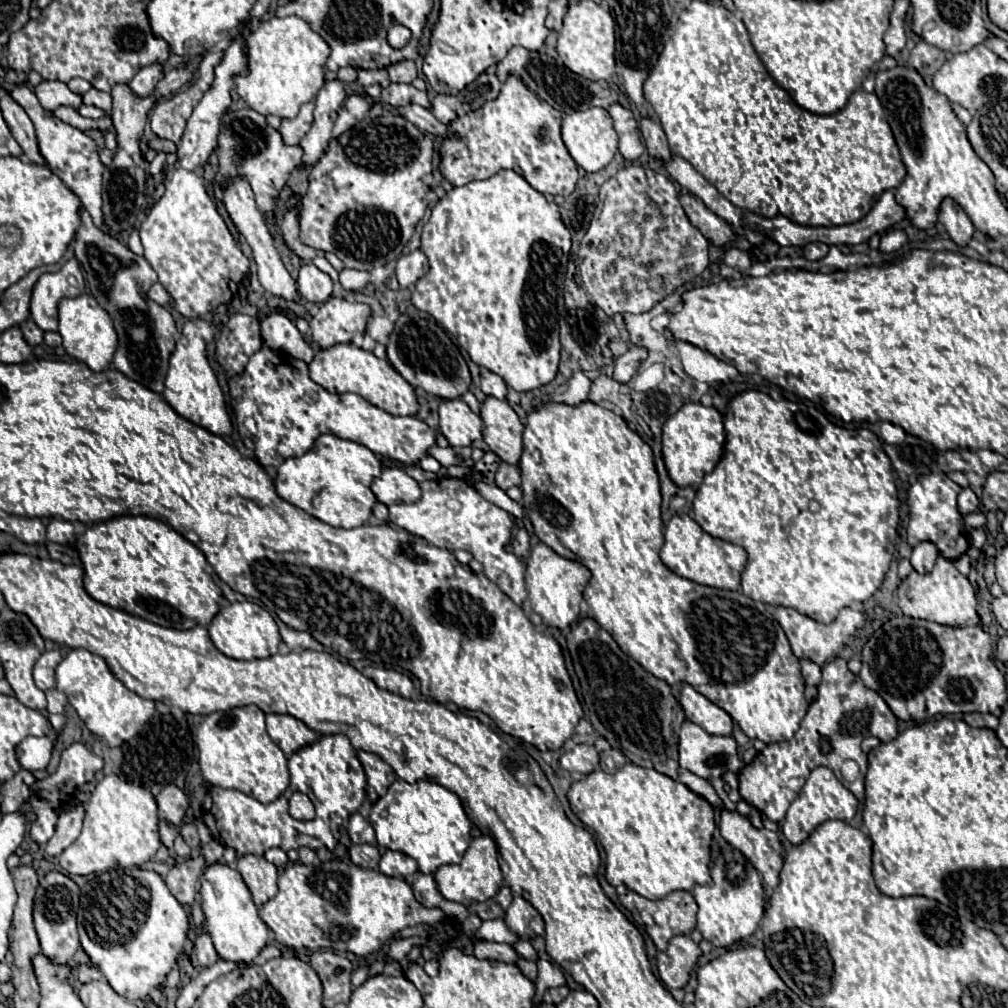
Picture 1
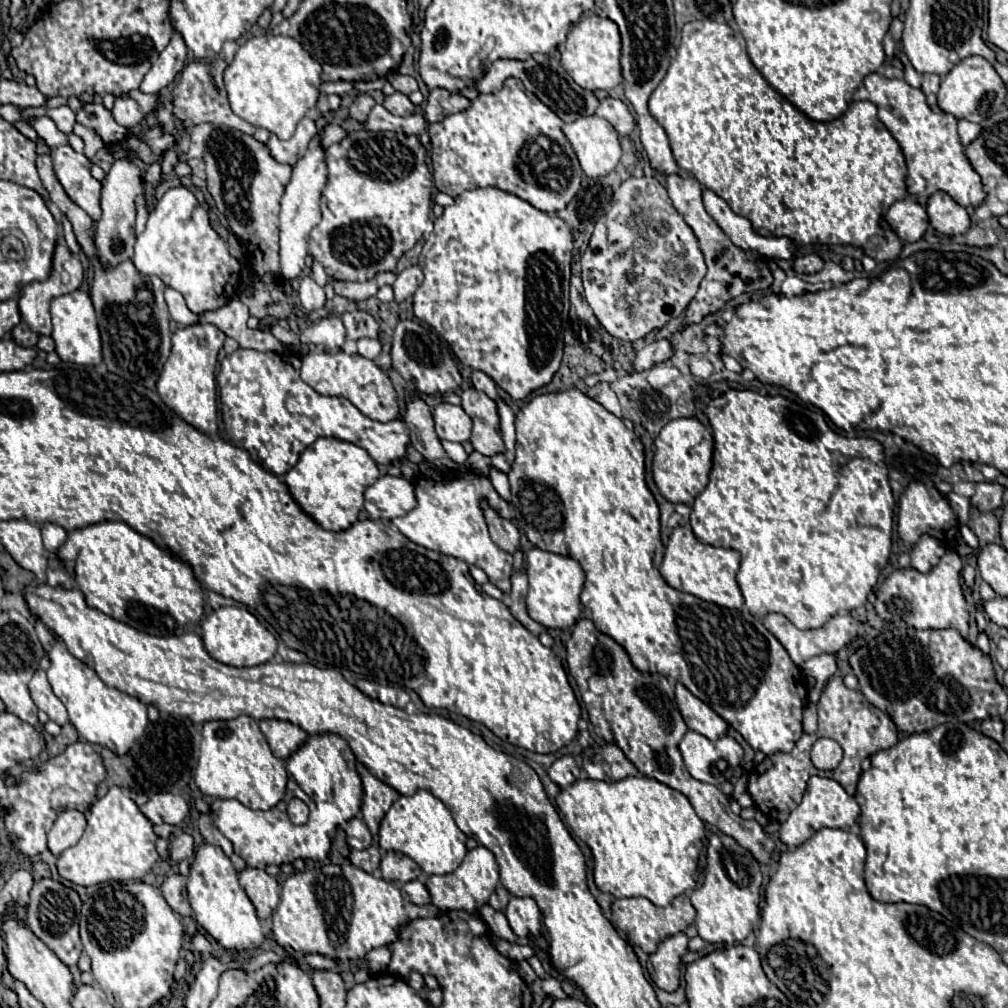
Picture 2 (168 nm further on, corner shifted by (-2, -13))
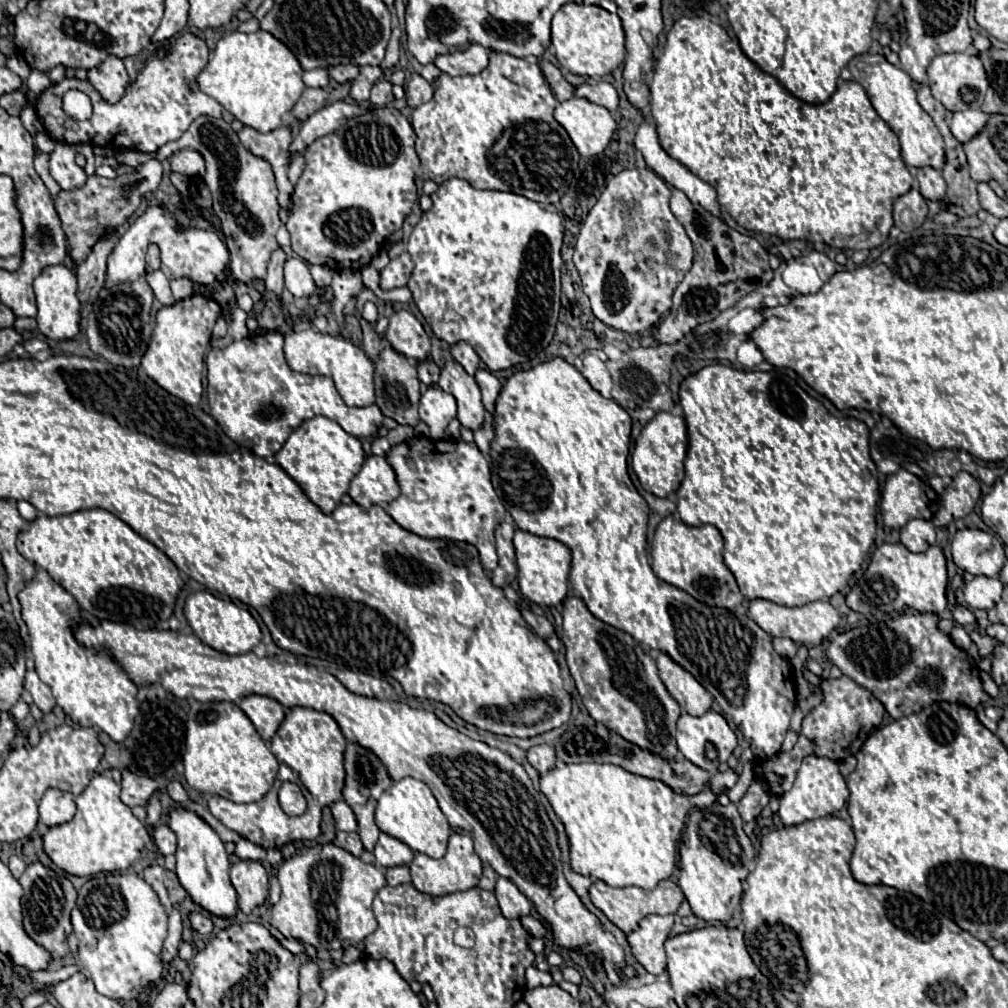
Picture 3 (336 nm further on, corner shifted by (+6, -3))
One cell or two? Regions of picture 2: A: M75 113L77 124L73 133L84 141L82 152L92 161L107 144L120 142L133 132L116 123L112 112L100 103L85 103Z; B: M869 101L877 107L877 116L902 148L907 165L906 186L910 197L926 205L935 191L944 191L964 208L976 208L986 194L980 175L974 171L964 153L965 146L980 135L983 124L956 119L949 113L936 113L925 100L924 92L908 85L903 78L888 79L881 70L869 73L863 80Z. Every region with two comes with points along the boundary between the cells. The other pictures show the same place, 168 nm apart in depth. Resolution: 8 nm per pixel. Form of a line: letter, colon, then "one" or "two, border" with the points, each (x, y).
A: two, border (77, 124), (80, 123), (91, 128), (106, 144)
B: two, border (957, 120), (957, 136), (964, 146)

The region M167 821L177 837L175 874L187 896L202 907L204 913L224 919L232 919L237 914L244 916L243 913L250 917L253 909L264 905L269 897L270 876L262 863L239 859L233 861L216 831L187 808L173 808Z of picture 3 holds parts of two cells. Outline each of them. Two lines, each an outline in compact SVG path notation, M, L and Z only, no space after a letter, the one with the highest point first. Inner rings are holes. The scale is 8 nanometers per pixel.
M180 806L171 810L167 821L177 837L175 874L187 896L190 896L196 905L202 907L207 915L216 915L224 919L232 919L237 914L240 915L238 894L229 874L233 859L216 831L196 813Z
M234 859L229 871L230 880L236 894L240 915L246 913L250 917L256 907L264 905L267 901L269 875L262 863L252 860Z

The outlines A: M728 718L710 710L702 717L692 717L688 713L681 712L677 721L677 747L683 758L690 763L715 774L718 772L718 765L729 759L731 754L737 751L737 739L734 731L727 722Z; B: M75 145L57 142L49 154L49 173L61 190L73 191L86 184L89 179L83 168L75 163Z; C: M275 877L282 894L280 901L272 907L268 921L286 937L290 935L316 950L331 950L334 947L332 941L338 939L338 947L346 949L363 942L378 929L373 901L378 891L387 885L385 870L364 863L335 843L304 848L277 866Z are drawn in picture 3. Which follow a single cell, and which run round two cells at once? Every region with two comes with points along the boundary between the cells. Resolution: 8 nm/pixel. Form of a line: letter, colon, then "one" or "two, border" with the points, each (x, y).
A: one
B: one
C: one

